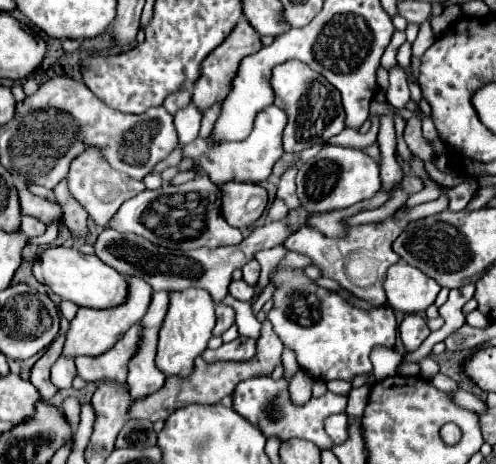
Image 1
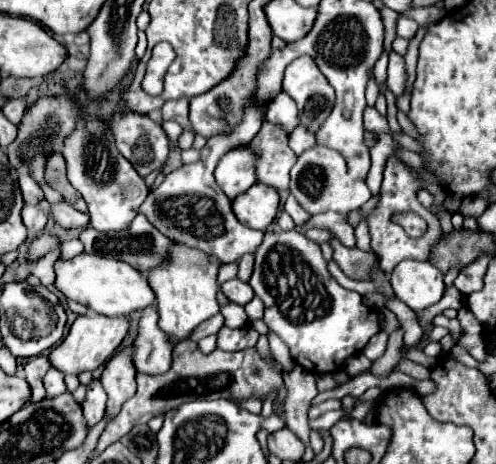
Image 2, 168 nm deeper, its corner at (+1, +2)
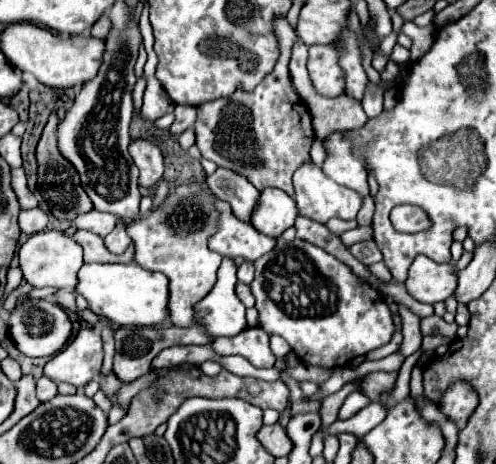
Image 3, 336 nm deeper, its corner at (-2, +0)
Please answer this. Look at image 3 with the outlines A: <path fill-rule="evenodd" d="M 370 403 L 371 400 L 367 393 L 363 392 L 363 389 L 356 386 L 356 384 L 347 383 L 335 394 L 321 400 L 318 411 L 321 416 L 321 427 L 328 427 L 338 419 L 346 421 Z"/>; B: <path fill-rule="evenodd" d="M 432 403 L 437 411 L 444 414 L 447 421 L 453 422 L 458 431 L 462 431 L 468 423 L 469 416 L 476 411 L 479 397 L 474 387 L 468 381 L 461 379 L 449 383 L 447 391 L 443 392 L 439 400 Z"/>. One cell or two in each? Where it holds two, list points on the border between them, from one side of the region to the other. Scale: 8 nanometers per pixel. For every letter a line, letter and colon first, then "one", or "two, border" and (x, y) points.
A: two, border (358, 388), (354, 389), (343, 400), (338, 410), (337, 416), (339, 418)
B: one

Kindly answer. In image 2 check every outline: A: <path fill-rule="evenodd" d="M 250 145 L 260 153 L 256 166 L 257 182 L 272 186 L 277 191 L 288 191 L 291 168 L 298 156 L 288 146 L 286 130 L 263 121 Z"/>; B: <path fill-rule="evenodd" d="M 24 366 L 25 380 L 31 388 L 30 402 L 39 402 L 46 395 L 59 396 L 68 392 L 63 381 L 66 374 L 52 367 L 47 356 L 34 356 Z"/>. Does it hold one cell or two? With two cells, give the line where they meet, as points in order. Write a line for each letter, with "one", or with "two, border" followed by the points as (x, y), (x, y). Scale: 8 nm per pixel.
A: one
B: two, border (51, 366), (42, 377), (46, 394)

